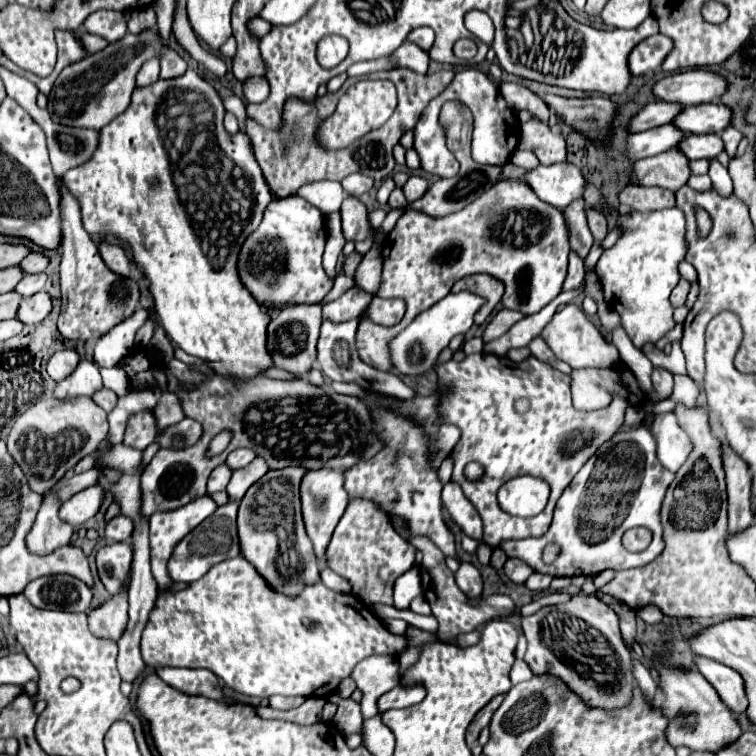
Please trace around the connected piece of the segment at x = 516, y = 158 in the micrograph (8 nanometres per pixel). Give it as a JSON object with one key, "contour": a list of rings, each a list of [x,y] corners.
{"contour":[[[516,149],[516,151],[512,153],[512,159],[510,159],[510,161],[512,161],[514,165],[526,167],[526,169],[538,165],[538,159],[536,159],[536,155],[532,155],[532,151],[520,151],[520,149]]]}

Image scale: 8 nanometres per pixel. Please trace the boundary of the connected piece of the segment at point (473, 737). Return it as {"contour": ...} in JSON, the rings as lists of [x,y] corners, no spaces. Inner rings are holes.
{"contour":[[[496,695],[488,705],[484,705],[484,707],[476,713],[476,717],[472,719],[472,723],[470,723],[468,731],[466,731],[466,743],[468,743],[468,747],[472,747],[472,745],[474,745],[474,741],[478,741],[480,731],[482,731],[484,727],[488,727],[488,725],[490,725],[492,715],[496,713],[496,709],[500,707],[500,703],[502,703],[502,701],[504,701],[504,695]]]}

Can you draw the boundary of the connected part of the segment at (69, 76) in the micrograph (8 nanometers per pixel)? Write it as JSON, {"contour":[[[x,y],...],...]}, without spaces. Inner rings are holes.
{"contour":[[[144,31],[144,35],[126,33],[124,39],[110,43],[106,49],[84,57],[80,63],[68,65],[56,79],[48,95],[48,113],[54,123],[66,127],[82,127],[100,131],[112,119],[116,119],[130,103],[130,95],[136,87],[136,73],[148,59],[164,59],[164,73],[170,77],[182,75],[186,71],[186,61],[170,47],[160,43],[158,31]]]}

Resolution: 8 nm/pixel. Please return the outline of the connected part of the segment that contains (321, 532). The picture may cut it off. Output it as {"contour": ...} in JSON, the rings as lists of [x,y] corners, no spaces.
{"contour":[[[318,469],[318,471],[308,471],[308,475],[304,475],[302,485],[300,485],[300,495],[302,495],[302,513],[304,513],[304,523],[306,523],[306,531],[308,537],[314,543],[314,553],[316,557],[324,563],[324,551],[330,543],[330,537],[336,529],[336,523],[340,521],[340,517],[346,511],[348,505],[348,493],[342,487],[344,477],[340,471],[332,471],[332,469]]]}

